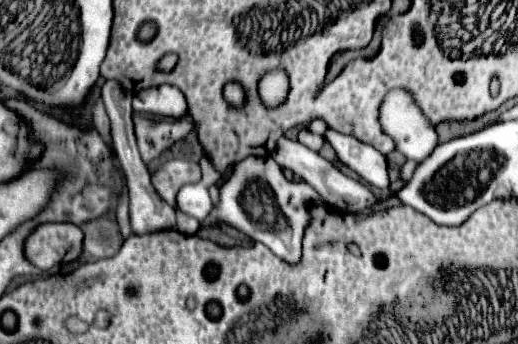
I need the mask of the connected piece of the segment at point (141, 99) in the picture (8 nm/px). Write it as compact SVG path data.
M163 85L141 91L139 97L135 97L135 111L181 119L187 115L187 101L177 87Z

